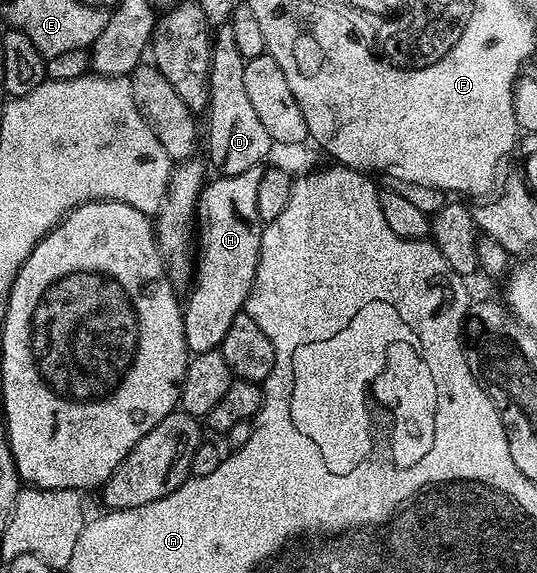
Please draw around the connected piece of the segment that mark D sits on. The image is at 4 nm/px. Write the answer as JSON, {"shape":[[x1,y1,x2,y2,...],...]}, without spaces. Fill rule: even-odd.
{"shape":[[228,23,216,30,213,42,208,46,211,51,211,67,209,68,209,161,210,166,218,165,224,176,243,175,243,171,261,165,268,155,269,148,275,142,267,135,263,123,259,123,259,115,255,115,255,107,251,107,251,99,247,99,247,90,243,84,243,67,246,59,239,55,239,47,235,47,235,34]]}

